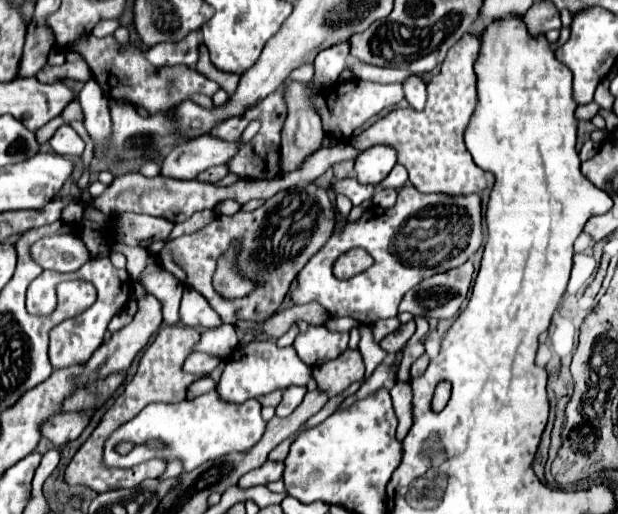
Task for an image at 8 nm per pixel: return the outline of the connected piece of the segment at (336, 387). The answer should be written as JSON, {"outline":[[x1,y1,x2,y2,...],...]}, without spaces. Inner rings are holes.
{"outline":[[346,351,340,357,326,361,322,367,314,367,312,373,320,391,324,391,330,399,338,397,352,383,362,381,364,377,362,355,360,351]]}

